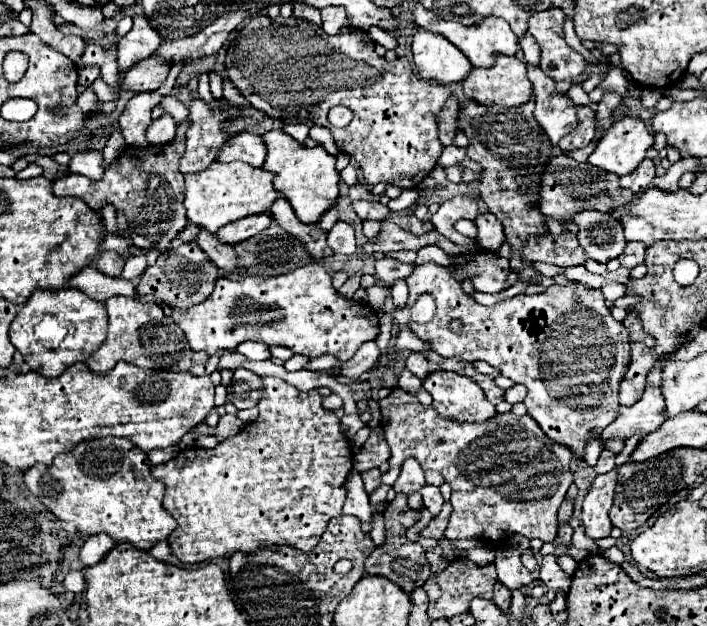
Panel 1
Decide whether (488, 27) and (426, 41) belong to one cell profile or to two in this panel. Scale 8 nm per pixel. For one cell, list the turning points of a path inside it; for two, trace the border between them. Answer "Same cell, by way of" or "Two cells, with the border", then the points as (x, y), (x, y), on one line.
Two cells, with the border (418, 27), (423, 27), (428, 31), (445, 36), (451, 44), (454, 44), (461, 50), (474, 67)

